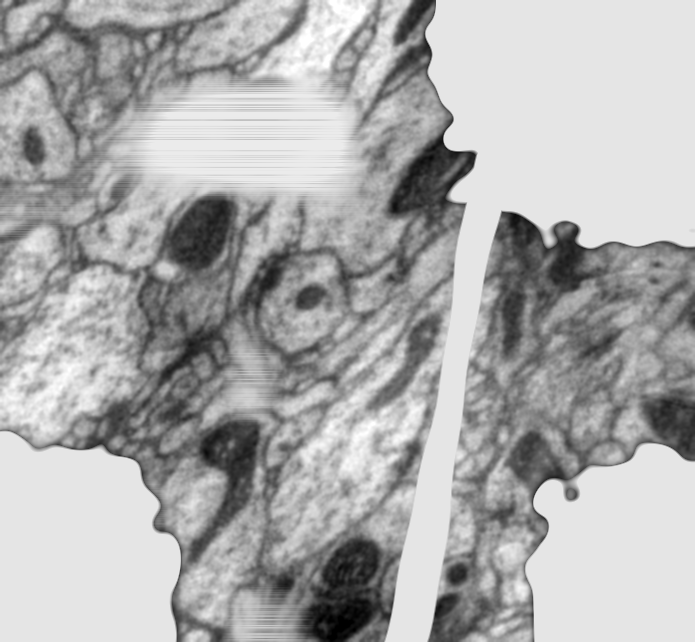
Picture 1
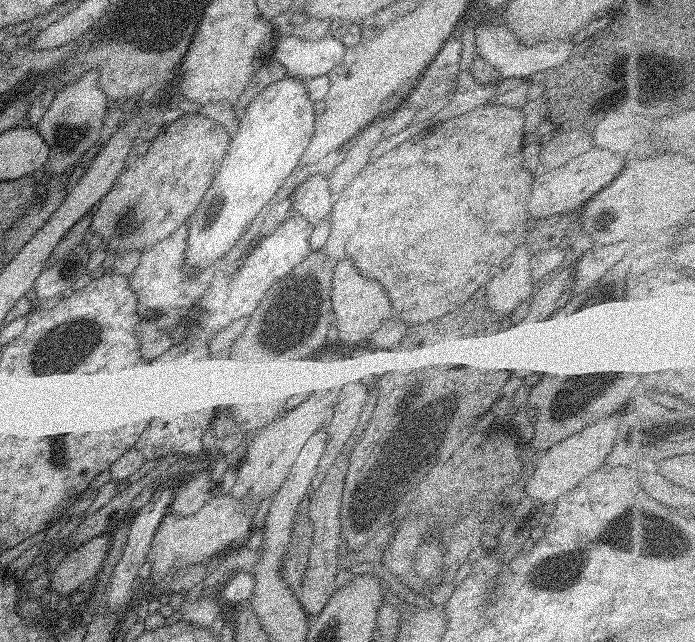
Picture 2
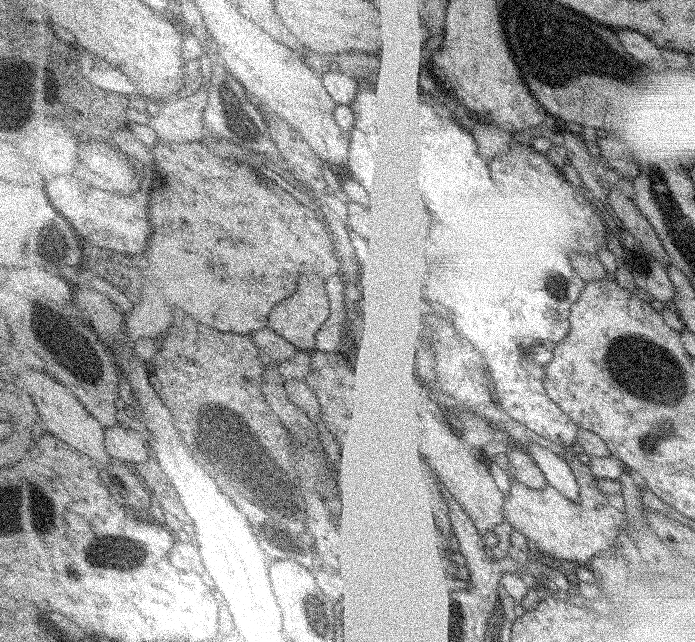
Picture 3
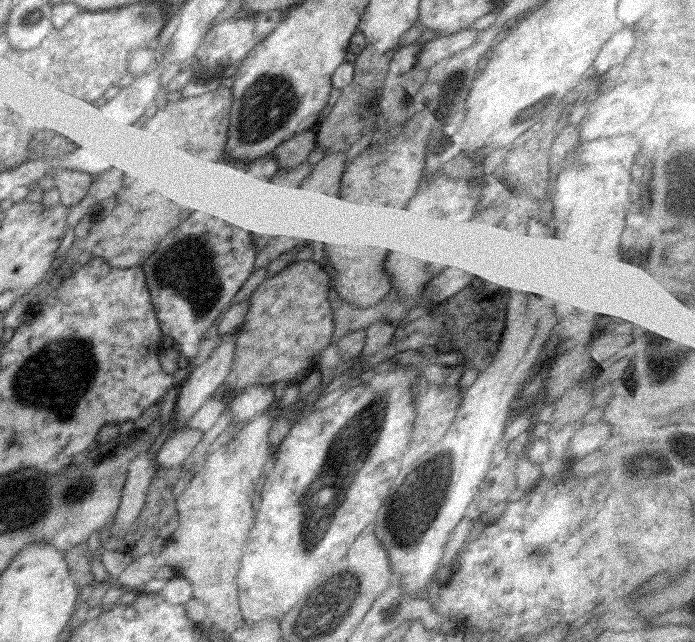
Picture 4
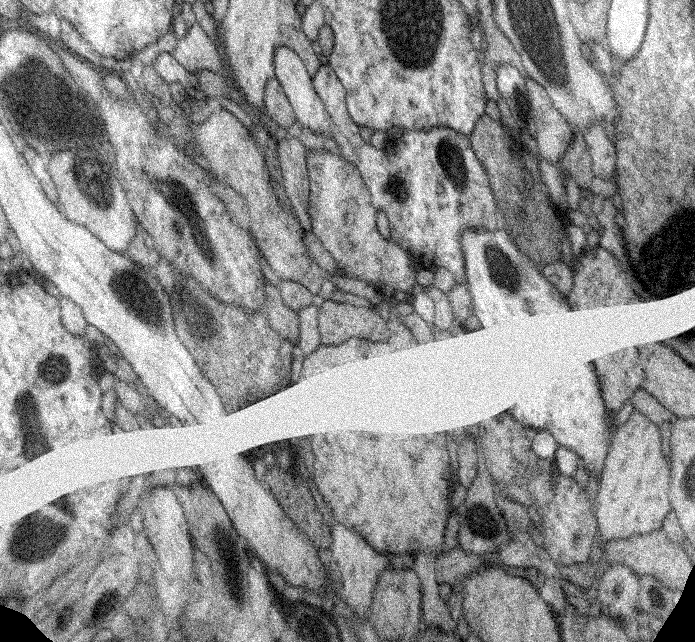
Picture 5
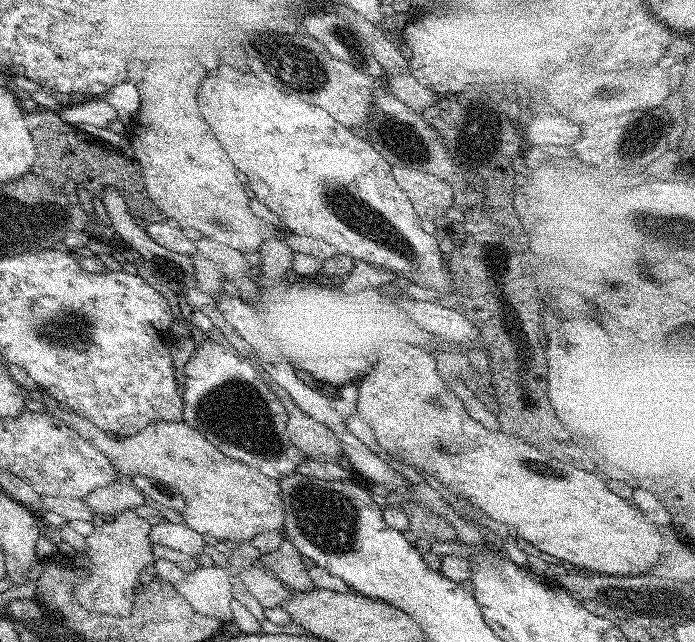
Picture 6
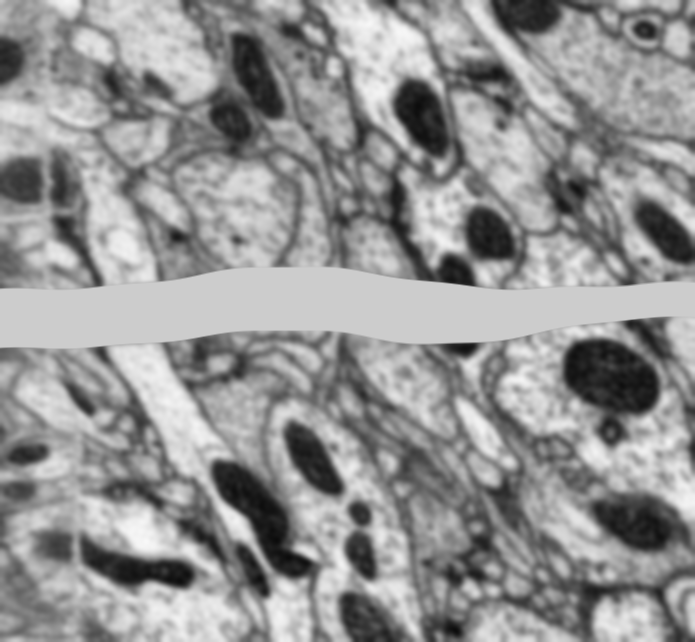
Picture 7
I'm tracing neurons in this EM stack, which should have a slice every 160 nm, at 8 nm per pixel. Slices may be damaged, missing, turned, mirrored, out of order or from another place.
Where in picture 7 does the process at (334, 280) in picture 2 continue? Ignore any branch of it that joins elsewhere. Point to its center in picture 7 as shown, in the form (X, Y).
(310, 255)

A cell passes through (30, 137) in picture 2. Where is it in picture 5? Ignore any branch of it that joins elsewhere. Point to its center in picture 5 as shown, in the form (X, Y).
(626, 18)

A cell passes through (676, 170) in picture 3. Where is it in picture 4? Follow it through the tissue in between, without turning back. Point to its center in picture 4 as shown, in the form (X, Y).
(15, 252)

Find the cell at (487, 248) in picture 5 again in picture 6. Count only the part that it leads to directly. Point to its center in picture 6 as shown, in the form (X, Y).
(335, 524)

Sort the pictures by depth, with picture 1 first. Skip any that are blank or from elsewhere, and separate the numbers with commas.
1, 6, 4, 7, 5, 3, 2

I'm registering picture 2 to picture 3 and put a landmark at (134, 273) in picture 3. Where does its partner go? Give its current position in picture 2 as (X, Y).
(528, 244)

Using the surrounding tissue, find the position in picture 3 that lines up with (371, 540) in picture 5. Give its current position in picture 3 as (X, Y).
(161, 223)

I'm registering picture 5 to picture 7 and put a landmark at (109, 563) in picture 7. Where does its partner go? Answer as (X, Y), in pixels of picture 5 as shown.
(32, 432)

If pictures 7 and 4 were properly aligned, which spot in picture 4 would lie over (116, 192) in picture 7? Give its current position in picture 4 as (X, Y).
(587, 212)

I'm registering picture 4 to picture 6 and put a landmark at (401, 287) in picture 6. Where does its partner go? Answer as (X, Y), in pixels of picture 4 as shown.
(388, 344)

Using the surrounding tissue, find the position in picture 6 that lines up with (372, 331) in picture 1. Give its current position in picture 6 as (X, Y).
(386, 295)

